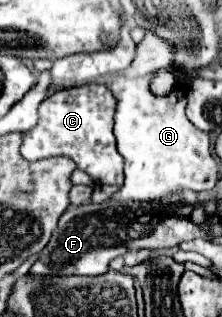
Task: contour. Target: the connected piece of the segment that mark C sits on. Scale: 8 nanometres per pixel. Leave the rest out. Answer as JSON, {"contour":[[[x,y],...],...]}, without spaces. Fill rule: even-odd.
{"contour":[[[84,84],[84,86],[76,86],[70,90],[60,90],[54,92],[52,96],[48,96],[42,104],[40,104],[40,122],[36,128],[28,130],[24,134],[24,142],[22,142],[22,156],[26,160],[40,160],[46,156],[70,156],[76,166],[80,170],[84,170],[86,174],[90,174],[92,178],[100,178],[104,184],[116,184],[120,186],[124,180],[124,160],[116,150],[116,140],[112,134],[112,126],[114,126],[114,96],[110,96],[108,88],[104,88],[102,84]]]}

